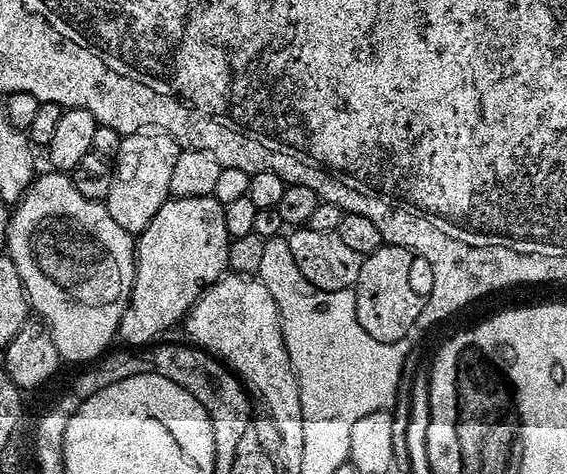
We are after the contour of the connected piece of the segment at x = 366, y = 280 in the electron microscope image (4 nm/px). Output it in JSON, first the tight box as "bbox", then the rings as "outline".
{"bbox":[353,243,425,343],"outline":[[[387,243],[364,254],[362,261],[361,273],[353,288],[355,316],[361,329],[382,343],[396,343],[398,339],[408,338],[412,334],[411,326],[414,328],[419,322],[419,314],[425,302],[424,296],[419,296],[411,284],[411,251]]]}

